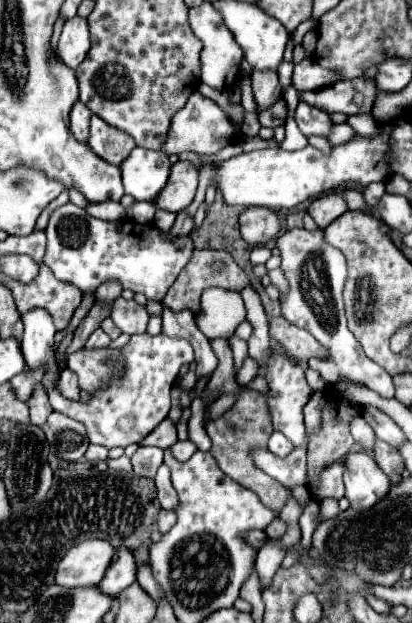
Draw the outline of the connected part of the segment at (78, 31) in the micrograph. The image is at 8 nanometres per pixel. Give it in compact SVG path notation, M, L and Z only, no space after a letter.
M80 16L66 20L58 40L58 56L64 60L66 66L78 68L78 64L84 60L88 50L90 50L88 20Z

